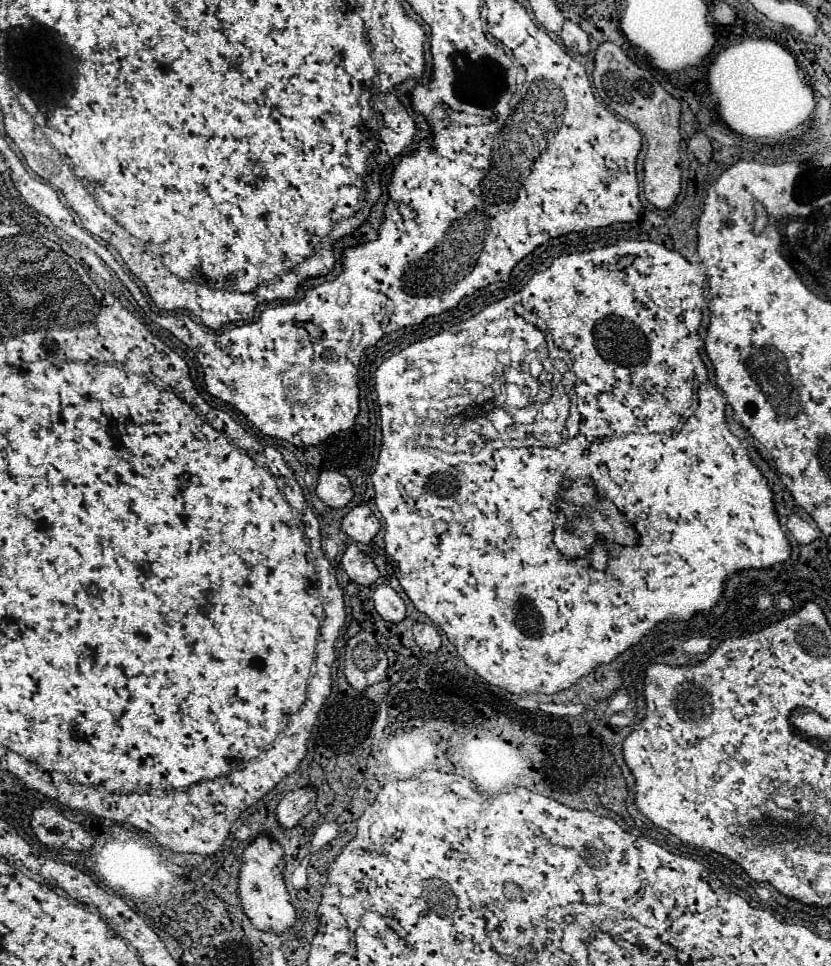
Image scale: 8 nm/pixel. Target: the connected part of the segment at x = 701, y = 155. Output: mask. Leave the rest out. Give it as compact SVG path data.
M696 133L696 135L690 139L688 147L692 149L692 153L694 153L702 163L710 161L710 157L712 157L712 145L710 145L710 141L708 141L708 137L706 137L704 133Z

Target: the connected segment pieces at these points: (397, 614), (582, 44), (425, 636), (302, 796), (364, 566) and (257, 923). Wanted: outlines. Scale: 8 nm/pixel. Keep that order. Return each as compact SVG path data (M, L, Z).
M378 585L374 589L374 609L378 611L378 615L388 621L388 623L400 623L406 615L406 607L404 601L400 599L400 595L390 587L390 585Z
M564 21L564 27L560 31L560 39L566 45L566 49L570 53L580 53L586 55L590 51L590 43L588 43L588 35L572 21Z
M416 623L412 627L412 633L414 633L414 641L418 643L418 647L422 651L438 651L440 649L440 635L438 635L434 625Z
M296 789L292 793L286 793L276 807L280 827L294 829L300 823L300 819L314 807L314 803L316 803L316 793L314 791Z
M356 543L346 547L346 553L342 555L342 569L358 585L372 585L378 579L378 569L374 561L366 553L362 553Z
M260 835L244 851L244 863L238 873L240 901L242 901L242 911L248 915L250 923L260 931L286 933L296 923L296 911L290 903L290 895L282 879L282 873L284 873L282 853L284 853L282 847L266 835Z

